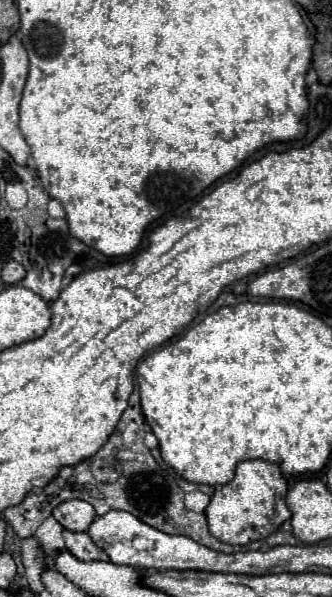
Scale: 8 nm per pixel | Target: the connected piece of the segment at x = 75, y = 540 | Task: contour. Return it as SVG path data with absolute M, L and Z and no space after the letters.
M64 531L66 549L80 561L110 561L108 555L94 545L94 541L88 537L88 533L72 533Z

